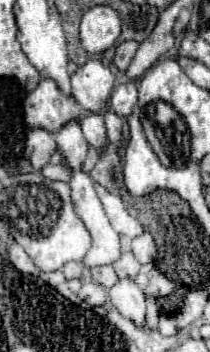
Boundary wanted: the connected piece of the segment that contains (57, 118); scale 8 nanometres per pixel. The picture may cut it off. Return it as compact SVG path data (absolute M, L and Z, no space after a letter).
M42 79L24 99L24 121L30 127L40 127L56 133L70 119L82 117L82 107L60 93L52 79Z

